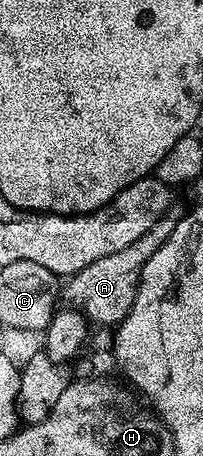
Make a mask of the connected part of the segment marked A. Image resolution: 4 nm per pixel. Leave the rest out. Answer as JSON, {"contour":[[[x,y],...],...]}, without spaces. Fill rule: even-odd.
{"contour":[[[178,206],[171,207],[165,216],[161,216],[148,230],[148,234],[140,234],[132,246],[124,246],[124,250],[116,250],[116,254],[108,254],[108,258],[100,258],[92,262],[92,266],[84,266],[75,276],[69,277],[61,285],[60,296],[63,301],[67,300],[71,309],[77,310],[86,317],[91,325],[102,324],[98,326],[117,326],[122,323],[123,318],[132,310],[132,302],[136,298],[136,290],[140,282],[140,274],[144,270],[144,264],[156,250],[172,234],[172,230],[178,224],[184,215],[183,209]]]}

